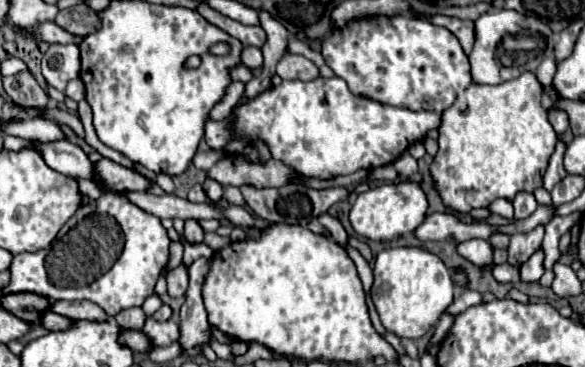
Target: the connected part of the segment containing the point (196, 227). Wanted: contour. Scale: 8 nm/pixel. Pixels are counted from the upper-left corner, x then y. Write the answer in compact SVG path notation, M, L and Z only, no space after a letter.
M195 219L185 221L184 236L189 242L201 242L204 239L204 230Z

